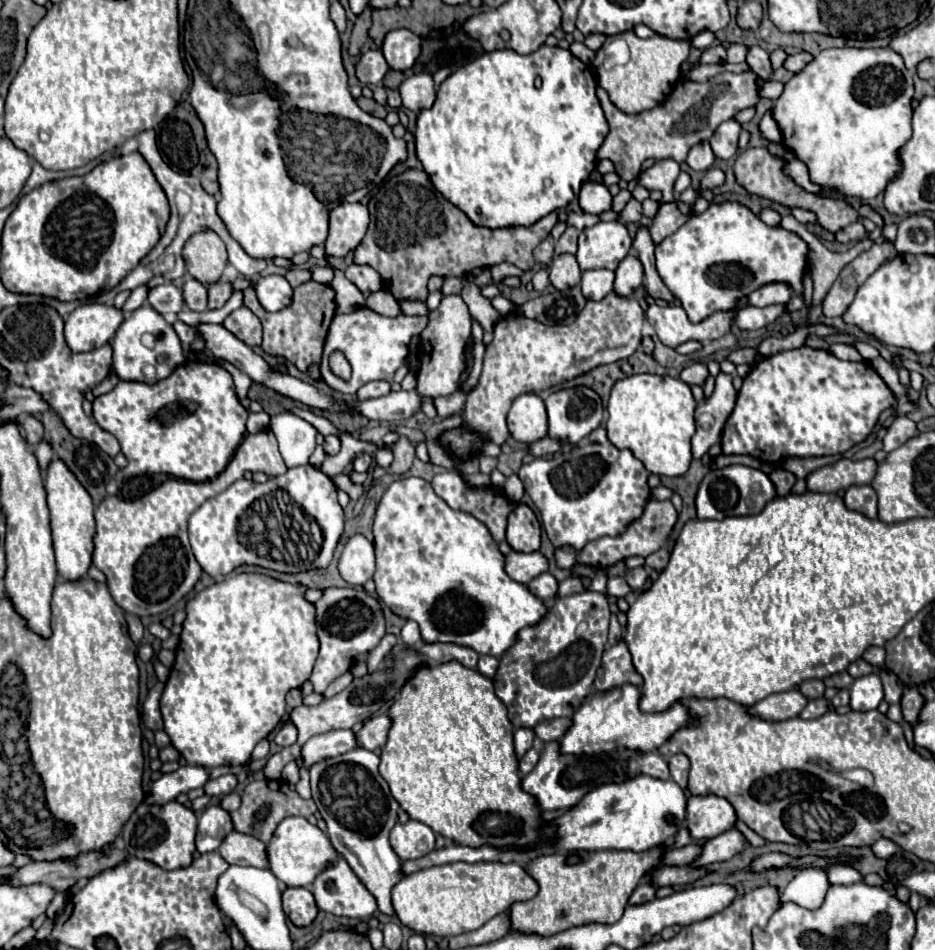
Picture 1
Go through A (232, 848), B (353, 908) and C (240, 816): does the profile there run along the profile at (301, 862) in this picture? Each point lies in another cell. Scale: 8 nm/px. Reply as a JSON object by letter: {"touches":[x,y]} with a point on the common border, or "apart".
{"A":{"touches":[267,855]},"B":{"touches":[323,870]},"C":{"touches":[282,820]}}

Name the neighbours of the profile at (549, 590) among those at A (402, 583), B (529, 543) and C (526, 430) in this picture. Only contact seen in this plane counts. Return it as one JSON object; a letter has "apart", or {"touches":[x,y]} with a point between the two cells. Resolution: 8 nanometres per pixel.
{"A":{"touches":[535,595]},"B":"apart","C":"apart"}

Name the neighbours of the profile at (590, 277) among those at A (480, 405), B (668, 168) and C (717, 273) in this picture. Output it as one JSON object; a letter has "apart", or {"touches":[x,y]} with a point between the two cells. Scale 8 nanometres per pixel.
{"A":{"touches":[601,299]},"B":"apart","C":"apart"}

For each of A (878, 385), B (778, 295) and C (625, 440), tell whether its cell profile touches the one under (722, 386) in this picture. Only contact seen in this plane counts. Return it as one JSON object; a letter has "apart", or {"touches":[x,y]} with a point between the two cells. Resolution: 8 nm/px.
{"A":{"touches":[727,418]},"B":"apart","C":{"touches":[694,432]}}

